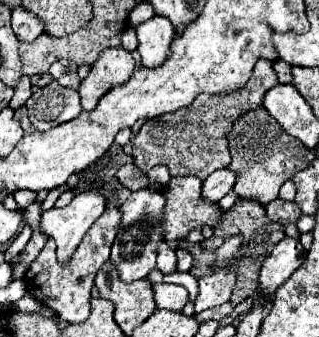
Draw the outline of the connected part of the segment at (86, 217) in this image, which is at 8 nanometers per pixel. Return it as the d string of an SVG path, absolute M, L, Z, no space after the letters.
M101 191L77 193L63 209L49 209L41 215L41 231L57 243L57 259L65 261L73 255L87 229L97 221L105 209Z

